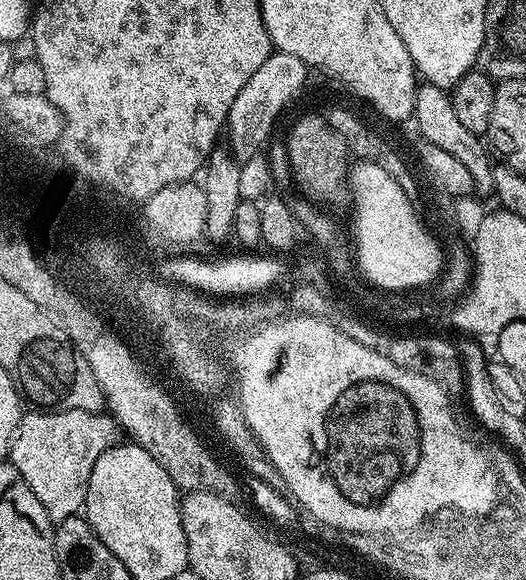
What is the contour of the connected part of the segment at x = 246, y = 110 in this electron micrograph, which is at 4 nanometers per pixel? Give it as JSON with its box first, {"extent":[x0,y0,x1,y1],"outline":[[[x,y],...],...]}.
{"extent":[227,51,307,157],"outline":[[[274,51],[267,62],[263,62],[263,66],[259,66],[259,70],[255,70],[255,74],[247,78],[247,86],[243,86],[243,90],[235,94],[235,102],[231,102],[227,121],[227,136],[229,132],[230,142],[242,154],[246,157],[253,156],[270,143],[269,135],[273,132],[277,115],[296,98],[297,91],[305,84],[305,75],[307,69],[302,60],[292,54]]]}

